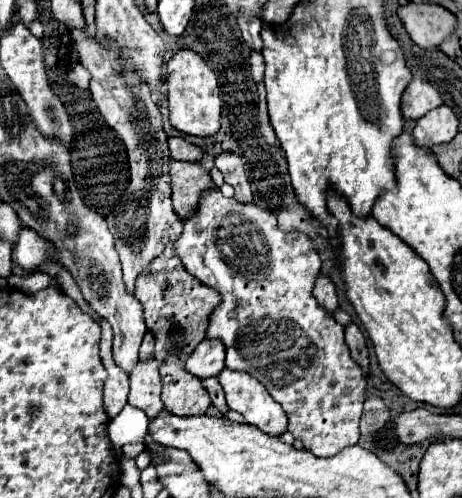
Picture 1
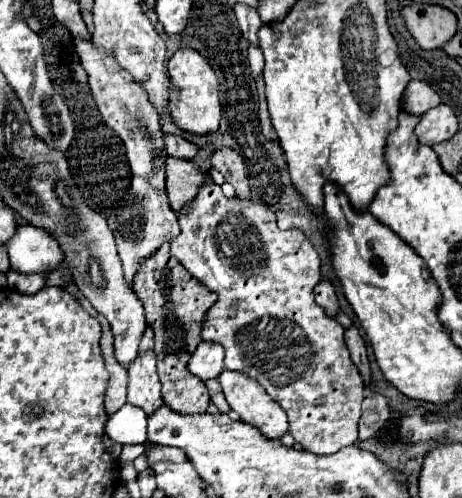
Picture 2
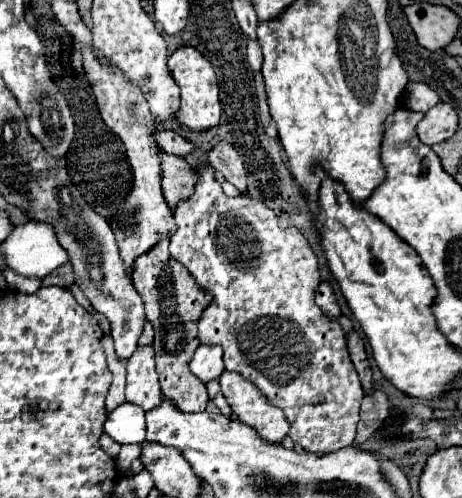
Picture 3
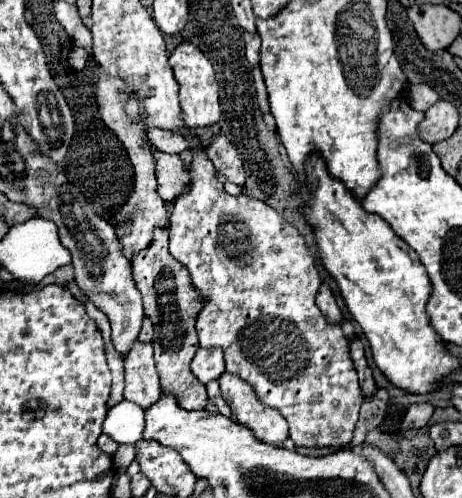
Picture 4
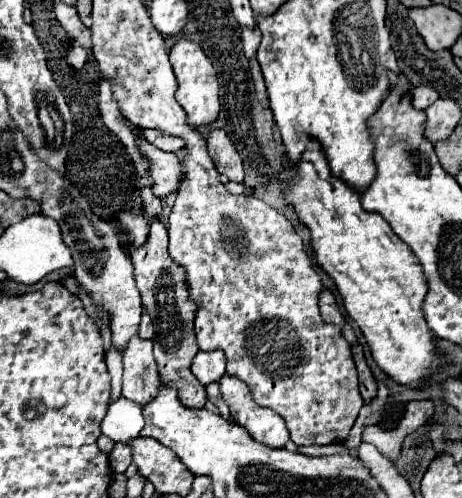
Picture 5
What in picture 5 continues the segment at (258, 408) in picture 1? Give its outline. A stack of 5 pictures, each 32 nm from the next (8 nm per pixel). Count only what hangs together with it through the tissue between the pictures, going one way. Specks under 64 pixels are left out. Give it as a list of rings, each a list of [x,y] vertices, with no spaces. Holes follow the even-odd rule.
[[[224,374],[220,380],[220,392],[236,424],[244,426],[252,438],[272,448],[282,448],[290,440],[284,418],[270,408],[258,406],[252,400],[250,388],[240,378]]]

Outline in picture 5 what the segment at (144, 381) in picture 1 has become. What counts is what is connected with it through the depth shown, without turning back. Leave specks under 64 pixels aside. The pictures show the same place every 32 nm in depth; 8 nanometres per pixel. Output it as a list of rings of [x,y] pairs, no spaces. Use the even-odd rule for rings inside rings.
[[[134,336],[126,350],[122,352],[122,360],[124,360],[122,396],[140,406],[152,402],[160,386],[156,362],[152,356],[152,342]]]

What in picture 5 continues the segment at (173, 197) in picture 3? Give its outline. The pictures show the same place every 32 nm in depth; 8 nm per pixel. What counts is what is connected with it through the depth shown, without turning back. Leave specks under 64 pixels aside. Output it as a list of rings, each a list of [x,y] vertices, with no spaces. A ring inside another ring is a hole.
[[[140,138],[138,144],[140,144],[140,152],[144,152],[152,164],[150,176],[154,180],[154,188],[152,188],[154,194],[160,198],[168,198],[170,194],[178,192],[180,180],[184,176],[178,156],[158,150],[156,146],[148,144],[146,138]]]

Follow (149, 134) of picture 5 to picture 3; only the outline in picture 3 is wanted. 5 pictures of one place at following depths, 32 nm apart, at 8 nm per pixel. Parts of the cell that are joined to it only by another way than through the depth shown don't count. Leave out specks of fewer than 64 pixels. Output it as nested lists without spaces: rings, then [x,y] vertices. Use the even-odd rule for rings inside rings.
[[[158,130],[156,132],[156,140],[160,144],[160,148],[166,152],[166,154],[174,154],[174,156],[188,156],[194,152],[194,144],[184,140],[180,134],[176,132],[168,132],[168,130]]]

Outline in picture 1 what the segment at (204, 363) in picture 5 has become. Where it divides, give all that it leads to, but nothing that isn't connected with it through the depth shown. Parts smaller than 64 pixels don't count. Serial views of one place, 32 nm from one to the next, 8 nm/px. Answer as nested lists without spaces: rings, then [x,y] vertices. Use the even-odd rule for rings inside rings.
[[[214,338],[202,340],[198,348],[188,356],[184,368],[200,380],[218,376],[218,372],[224,368],[224,344]]]

